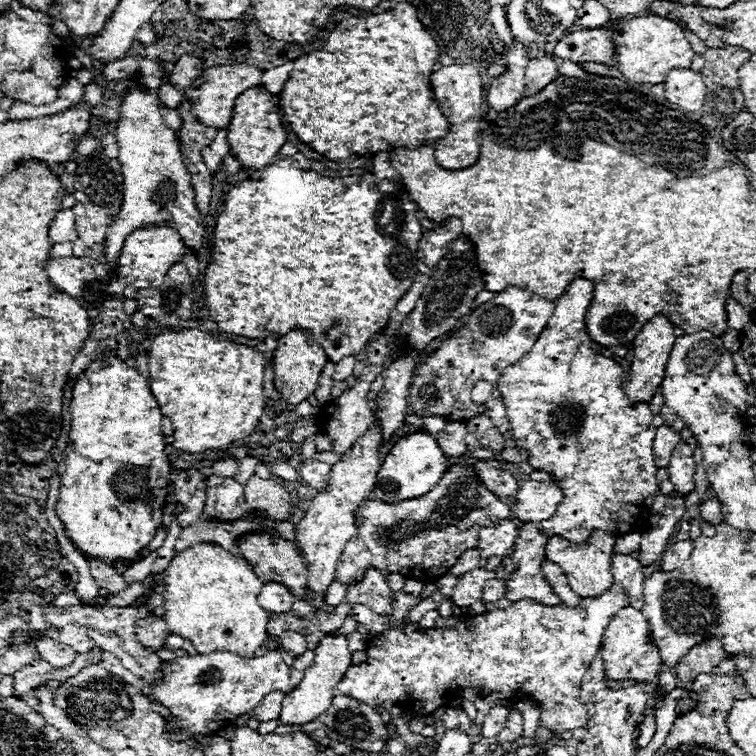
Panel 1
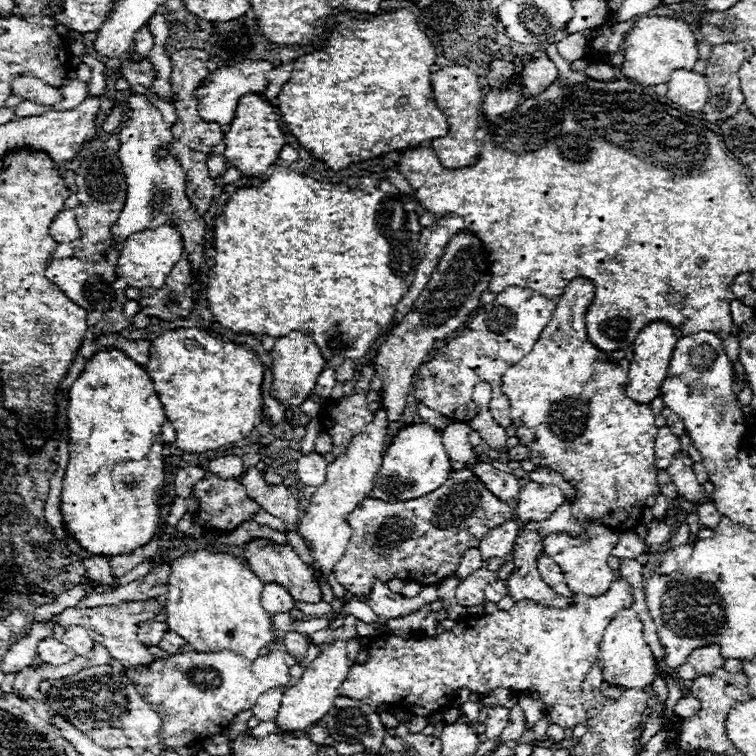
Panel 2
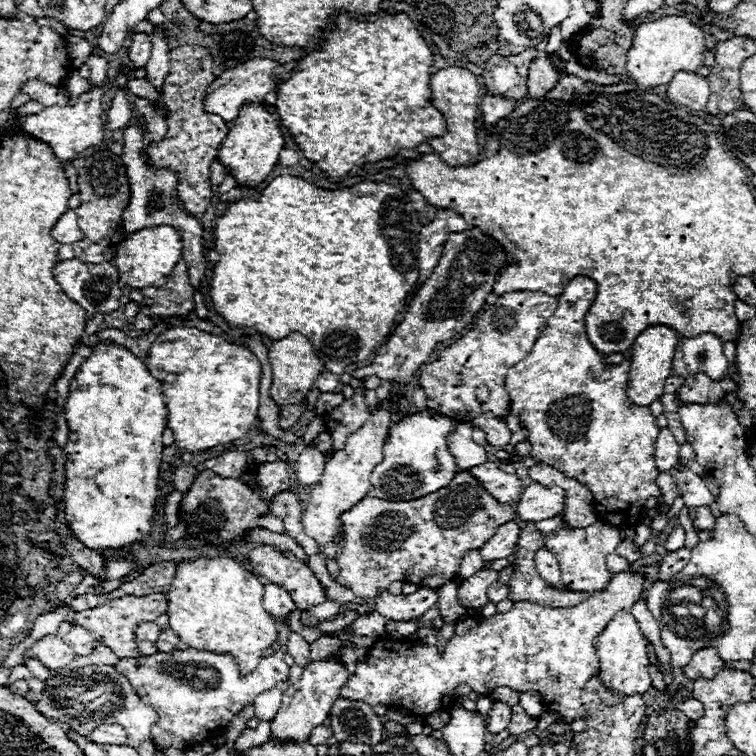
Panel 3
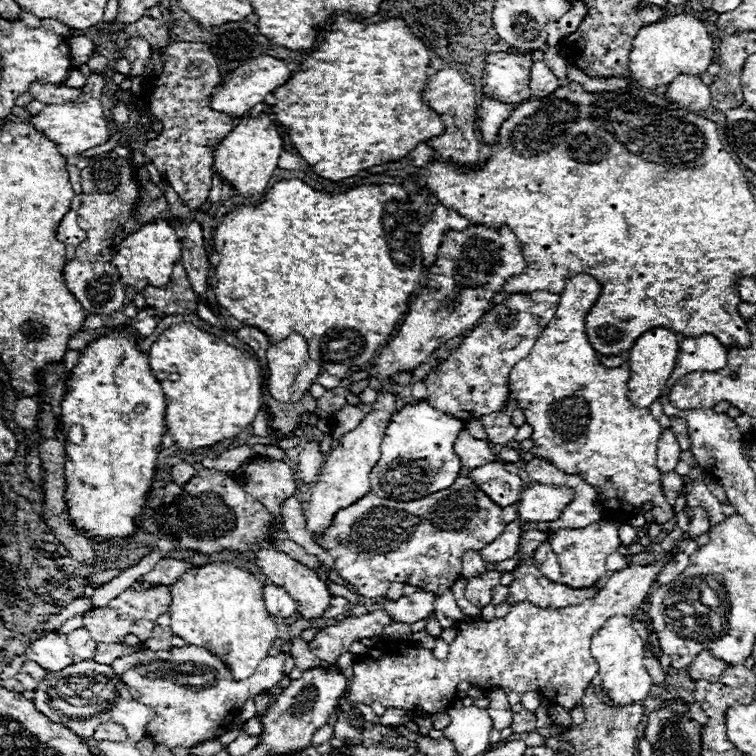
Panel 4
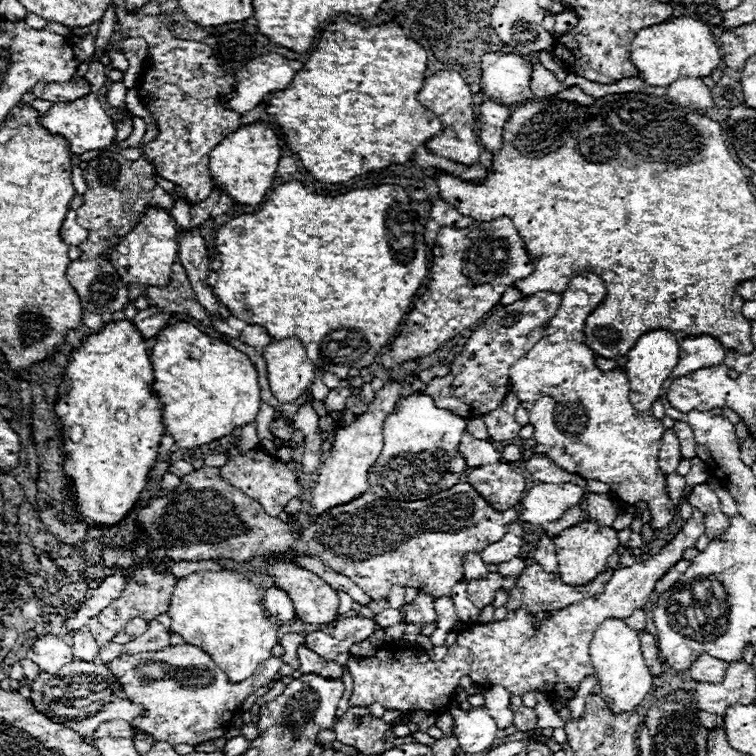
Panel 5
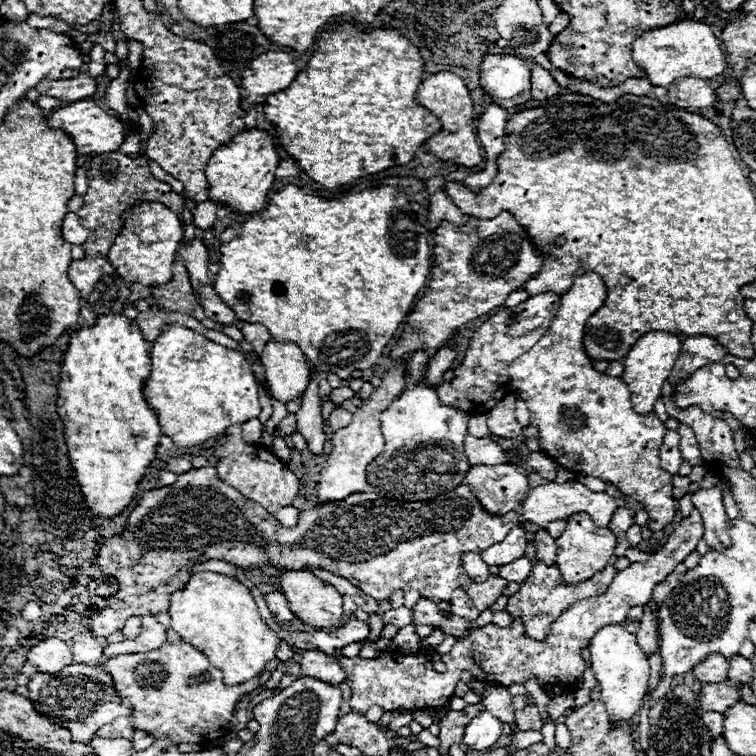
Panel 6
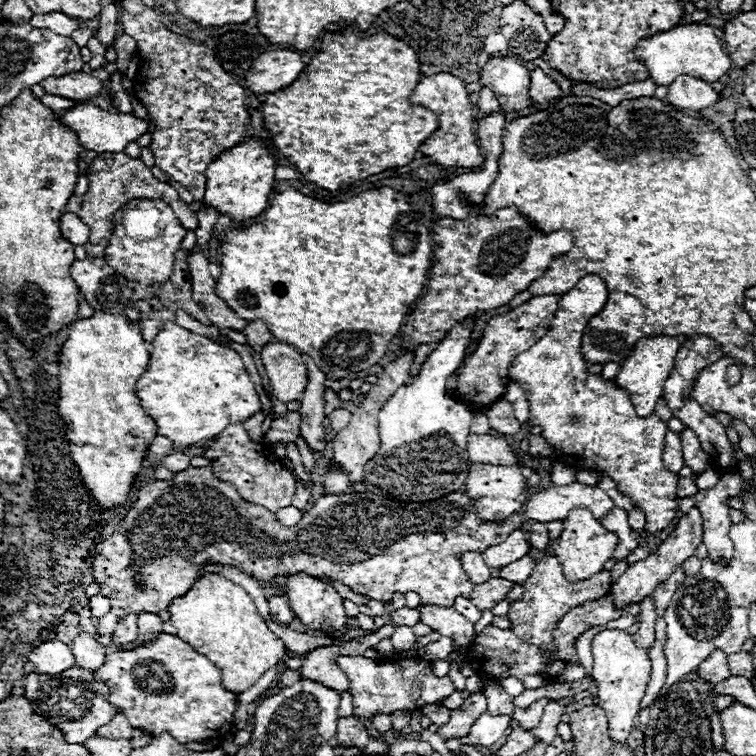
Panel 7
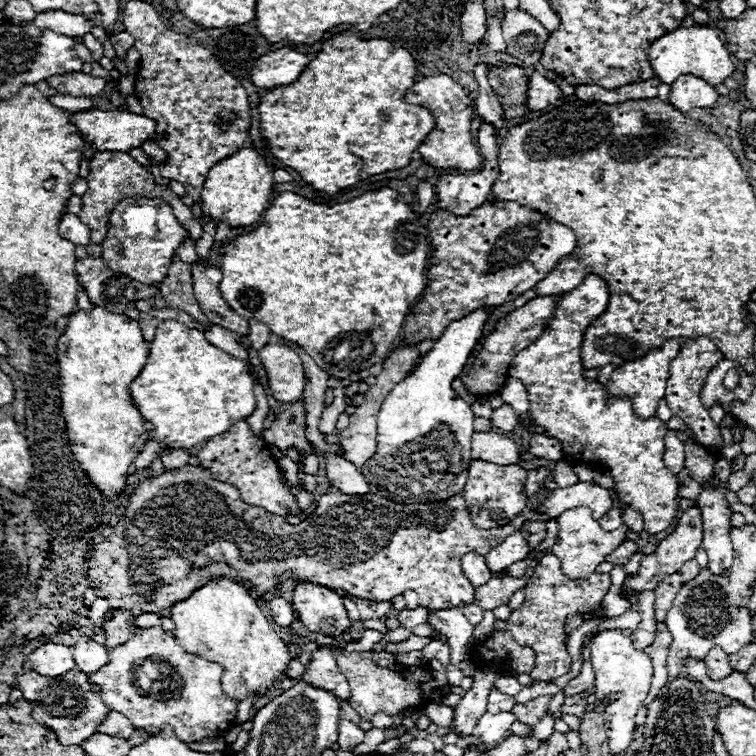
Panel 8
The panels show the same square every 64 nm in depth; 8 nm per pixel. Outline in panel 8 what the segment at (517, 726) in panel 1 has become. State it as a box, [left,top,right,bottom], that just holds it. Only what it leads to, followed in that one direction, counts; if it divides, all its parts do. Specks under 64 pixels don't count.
[512,696,552,726]

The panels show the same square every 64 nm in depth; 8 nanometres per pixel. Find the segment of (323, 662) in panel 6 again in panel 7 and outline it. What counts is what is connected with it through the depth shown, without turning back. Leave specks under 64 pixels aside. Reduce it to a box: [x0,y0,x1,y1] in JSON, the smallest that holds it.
[302,644,348,692]

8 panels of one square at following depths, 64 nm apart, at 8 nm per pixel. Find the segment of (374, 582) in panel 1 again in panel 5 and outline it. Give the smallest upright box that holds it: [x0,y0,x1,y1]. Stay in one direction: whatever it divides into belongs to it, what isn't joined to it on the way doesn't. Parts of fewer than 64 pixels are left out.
[400,592,438,626]

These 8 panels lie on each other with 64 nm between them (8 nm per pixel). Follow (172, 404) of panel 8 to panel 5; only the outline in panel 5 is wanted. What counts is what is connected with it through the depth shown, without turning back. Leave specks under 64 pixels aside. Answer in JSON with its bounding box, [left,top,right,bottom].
[150,322,260,448]

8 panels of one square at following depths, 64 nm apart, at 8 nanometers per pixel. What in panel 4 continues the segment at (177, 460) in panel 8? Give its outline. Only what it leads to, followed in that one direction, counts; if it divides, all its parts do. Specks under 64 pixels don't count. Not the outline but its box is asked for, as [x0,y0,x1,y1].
[172,462,196,486]

